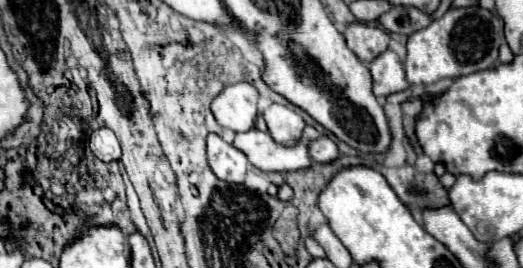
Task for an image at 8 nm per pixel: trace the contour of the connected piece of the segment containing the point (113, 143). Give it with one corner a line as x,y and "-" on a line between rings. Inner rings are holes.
100,127
92,131
92,135
88,137
88,145
90,145
90,151
106,163
120,159
120,143
108,127

